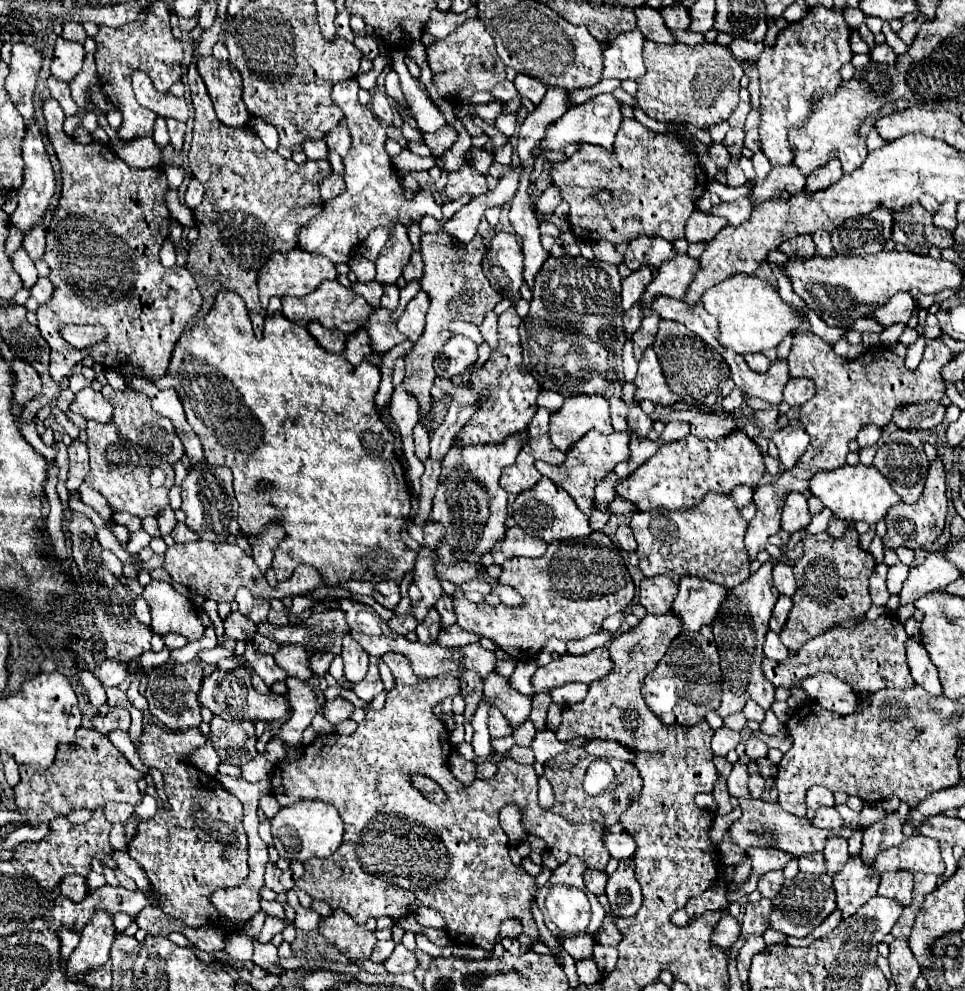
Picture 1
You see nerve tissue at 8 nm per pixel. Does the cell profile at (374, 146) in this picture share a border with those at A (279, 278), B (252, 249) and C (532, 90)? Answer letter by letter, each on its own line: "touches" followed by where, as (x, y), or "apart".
A: touches (317, 254)
B: touches (307, 223)
C: apart

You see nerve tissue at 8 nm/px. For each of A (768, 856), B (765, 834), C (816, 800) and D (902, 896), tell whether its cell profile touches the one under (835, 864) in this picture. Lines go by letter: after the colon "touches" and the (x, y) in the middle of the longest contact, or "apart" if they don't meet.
A: apart
B: touches (833, 836)
C: apart
D: apart

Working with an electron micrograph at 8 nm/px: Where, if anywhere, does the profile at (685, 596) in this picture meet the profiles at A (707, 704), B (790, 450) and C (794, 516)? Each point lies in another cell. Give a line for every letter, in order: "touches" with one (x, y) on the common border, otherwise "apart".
A: touches (695, 631)
B: apart
C: apart

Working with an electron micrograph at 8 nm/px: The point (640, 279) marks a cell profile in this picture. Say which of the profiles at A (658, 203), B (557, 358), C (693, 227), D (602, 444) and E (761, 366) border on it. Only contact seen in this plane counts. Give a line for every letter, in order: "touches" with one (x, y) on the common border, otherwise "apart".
A: apart
B: touches (620, 296)
C: apart
D: apart
E: apart

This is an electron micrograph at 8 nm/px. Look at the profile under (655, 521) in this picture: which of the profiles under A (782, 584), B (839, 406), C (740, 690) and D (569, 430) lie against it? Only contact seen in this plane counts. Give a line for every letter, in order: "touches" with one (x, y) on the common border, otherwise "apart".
A: apart
B: touches (744, 542)
C: touches (739, 583)
D: apart

